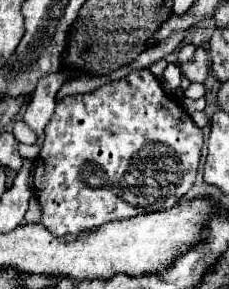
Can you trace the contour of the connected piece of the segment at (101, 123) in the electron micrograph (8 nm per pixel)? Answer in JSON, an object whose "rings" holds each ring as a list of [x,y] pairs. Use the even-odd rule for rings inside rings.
{"rings":[[[149,70],[131,72],[119,82],[101,86],[85,98],[69,96],[57,102],[55,114],[45,126],[45,142],[35,160],[33,182],[41,204],[41,224],[55,236],[81,234],[113,220],[175,206],[193,186],[203,146],[203,130],[183,106],[163,90]]]}

